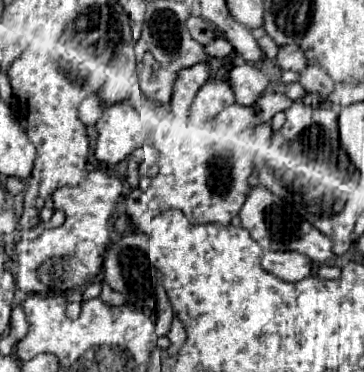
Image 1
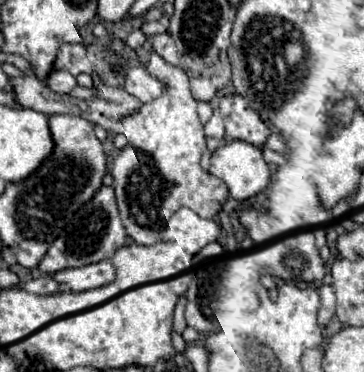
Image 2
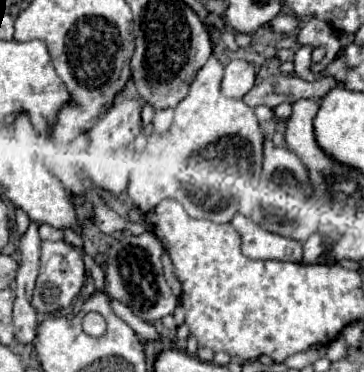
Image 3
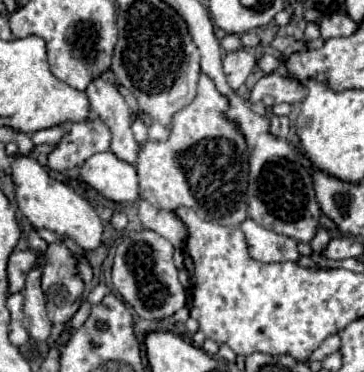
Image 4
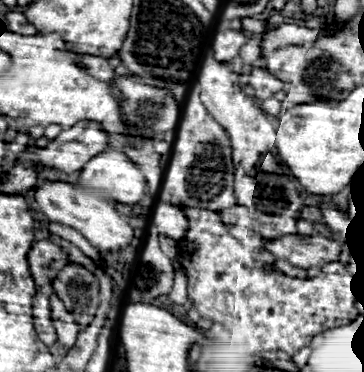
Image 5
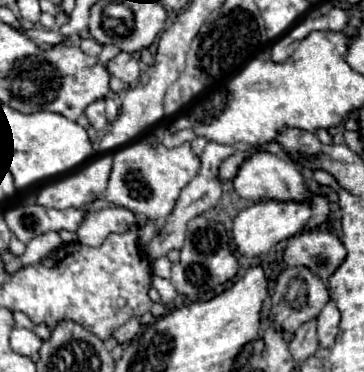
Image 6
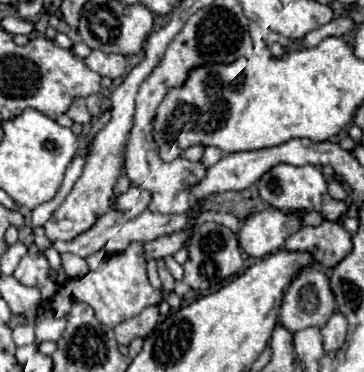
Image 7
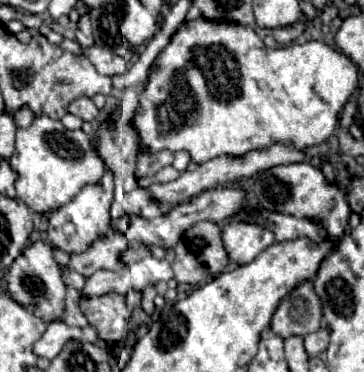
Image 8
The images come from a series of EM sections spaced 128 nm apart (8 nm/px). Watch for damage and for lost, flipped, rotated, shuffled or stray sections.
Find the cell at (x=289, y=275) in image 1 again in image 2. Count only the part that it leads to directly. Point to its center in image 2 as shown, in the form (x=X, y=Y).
(x=101, y=274)

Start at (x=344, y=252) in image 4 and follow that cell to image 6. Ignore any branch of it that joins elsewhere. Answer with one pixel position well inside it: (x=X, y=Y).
(x=25, y=222)

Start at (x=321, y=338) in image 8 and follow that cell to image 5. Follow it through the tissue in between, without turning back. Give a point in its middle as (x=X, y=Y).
(x=43, y=325)

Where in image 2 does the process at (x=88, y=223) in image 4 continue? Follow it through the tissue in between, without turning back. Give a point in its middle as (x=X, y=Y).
(x=351, y=151)

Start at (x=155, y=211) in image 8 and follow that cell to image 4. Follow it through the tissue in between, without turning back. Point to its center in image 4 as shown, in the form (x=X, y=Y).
(x=202, y=166)

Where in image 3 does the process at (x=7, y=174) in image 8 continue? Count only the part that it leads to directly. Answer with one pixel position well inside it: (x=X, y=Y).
(x=254, y=309)

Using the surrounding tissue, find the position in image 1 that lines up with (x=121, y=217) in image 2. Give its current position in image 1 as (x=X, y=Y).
(x=243, y=202)

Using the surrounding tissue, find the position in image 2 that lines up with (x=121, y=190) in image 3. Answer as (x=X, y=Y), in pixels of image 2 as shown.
(x=232, y=203)

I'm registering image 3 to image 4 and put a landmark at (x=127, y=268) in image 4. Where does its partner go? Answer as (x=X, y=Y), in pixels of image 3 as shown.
(x=119, y=266)

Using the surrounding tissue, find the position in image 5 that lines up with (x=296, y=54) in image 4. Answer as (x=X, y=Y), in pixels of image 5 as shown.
(x=286, y=40)

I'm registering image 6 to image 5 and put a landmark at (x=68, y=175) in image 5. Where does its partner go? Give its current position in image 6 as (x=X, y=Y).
(x=300, y=172)

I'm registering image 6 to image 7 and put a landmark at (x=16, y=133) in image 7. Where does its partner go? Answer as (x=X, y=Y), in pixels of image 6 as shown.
(x=32, y=135)

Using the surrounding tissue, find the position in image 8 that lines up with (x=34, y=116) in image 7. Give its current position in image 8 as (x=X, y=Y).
(x=41, y=117)

